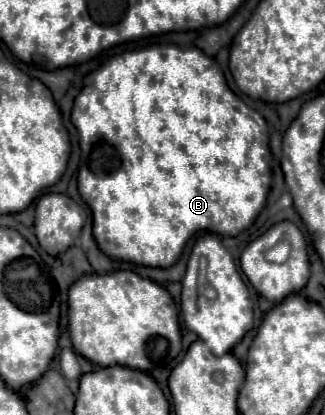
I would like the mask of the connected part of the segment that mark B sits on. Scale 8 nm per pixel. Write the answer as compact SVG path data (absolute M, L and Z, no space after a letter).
M156 44L111 57L84 78L84 86L74 100L72 124L76 126L76 130L80 134L80 150L82 150L78 190L80 190L82 200L92 210L94 238L96 238L100 250L114 260L126 260L126 262L134 262L134 264L142 264L142 266L152 266L152 268L170 268L182 254L184 242L188 242L188 238L192 234L206 230L206 232L212 232L218 236L236 236L256 220L256 216L260 214L260 210L266 202L266 194L268 194L270 182L272 182L272 172L270 172L272 154L268 145L268 126L259 112L248 108L228 88L218 62L208 58L198 48L189 50L174 44Z

